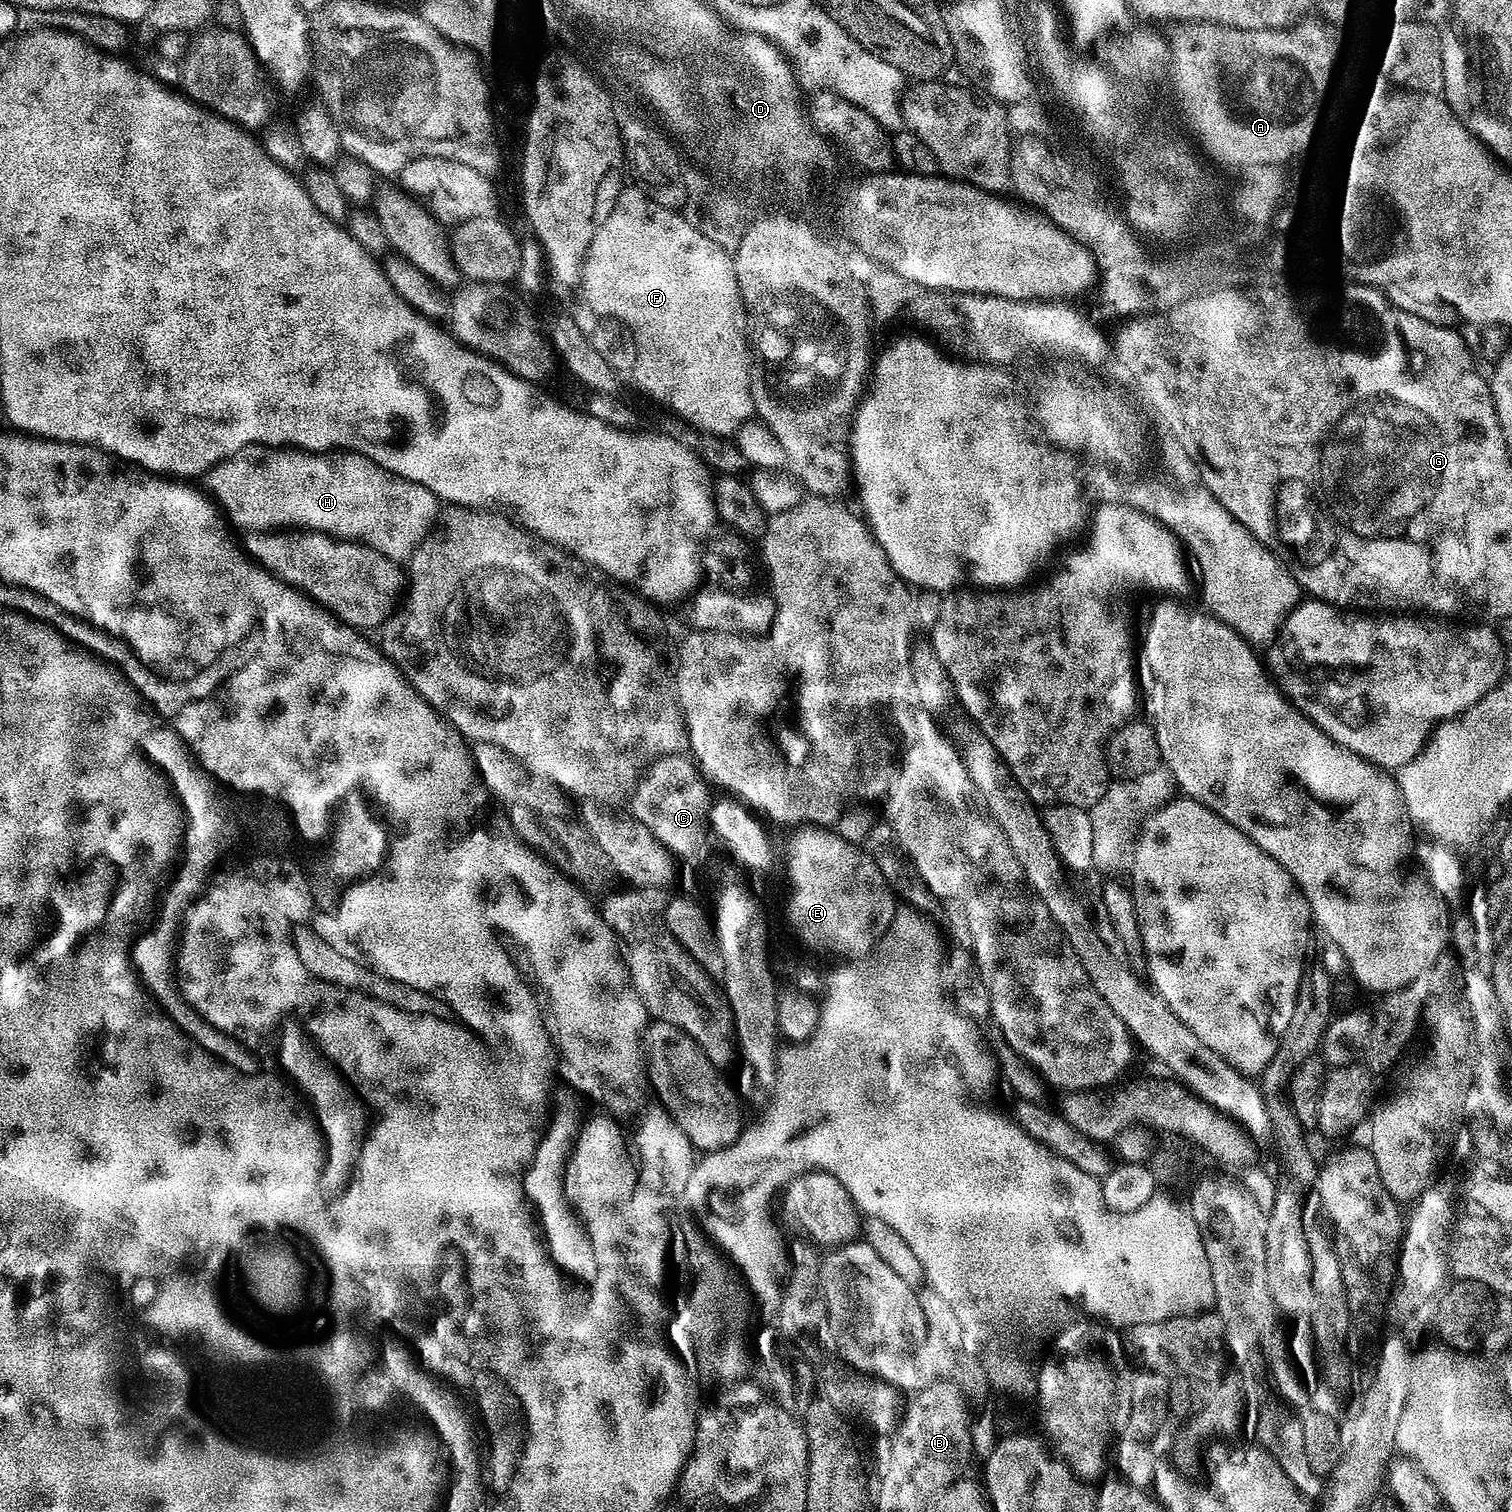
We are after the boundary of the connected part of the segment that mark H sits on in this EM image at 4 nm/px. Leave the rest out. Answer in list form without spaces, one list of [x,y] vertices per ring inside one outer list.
[[[248,444],[215,464],[206,473],[207,480],[207,491],[217,505],[225,513],[237,511],[237,518],[252,524],[248,526],[253,529],[295,526],[326,532],[359,540],[397,562],[411,557],[438,519],[438,501],[426,486],[410,482],[357,452],[306,452],[291,446]]]

